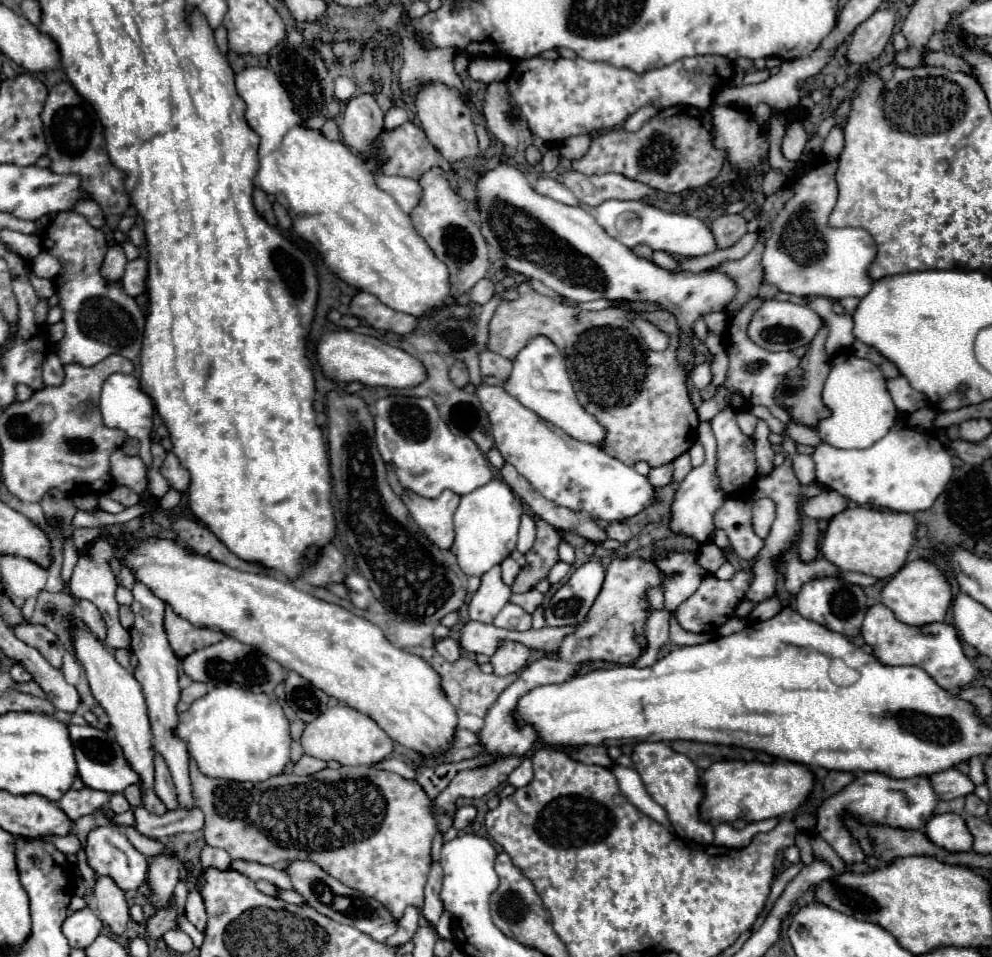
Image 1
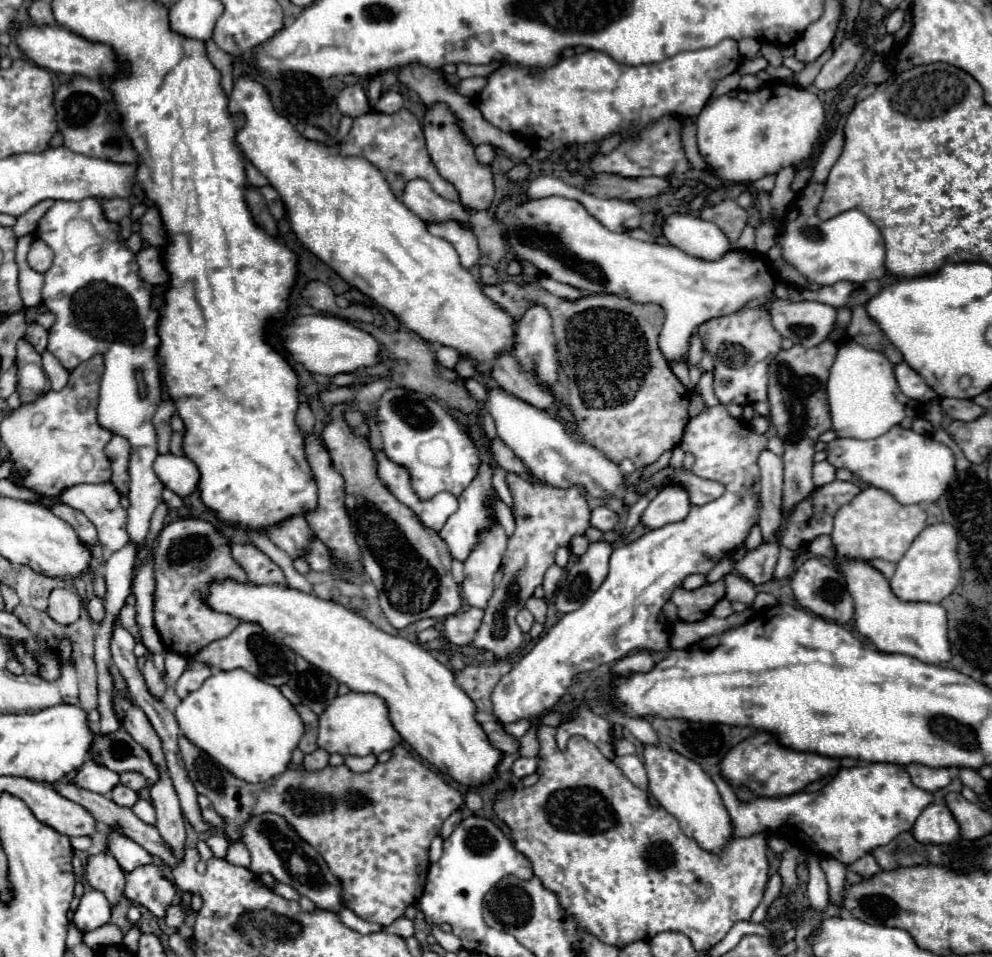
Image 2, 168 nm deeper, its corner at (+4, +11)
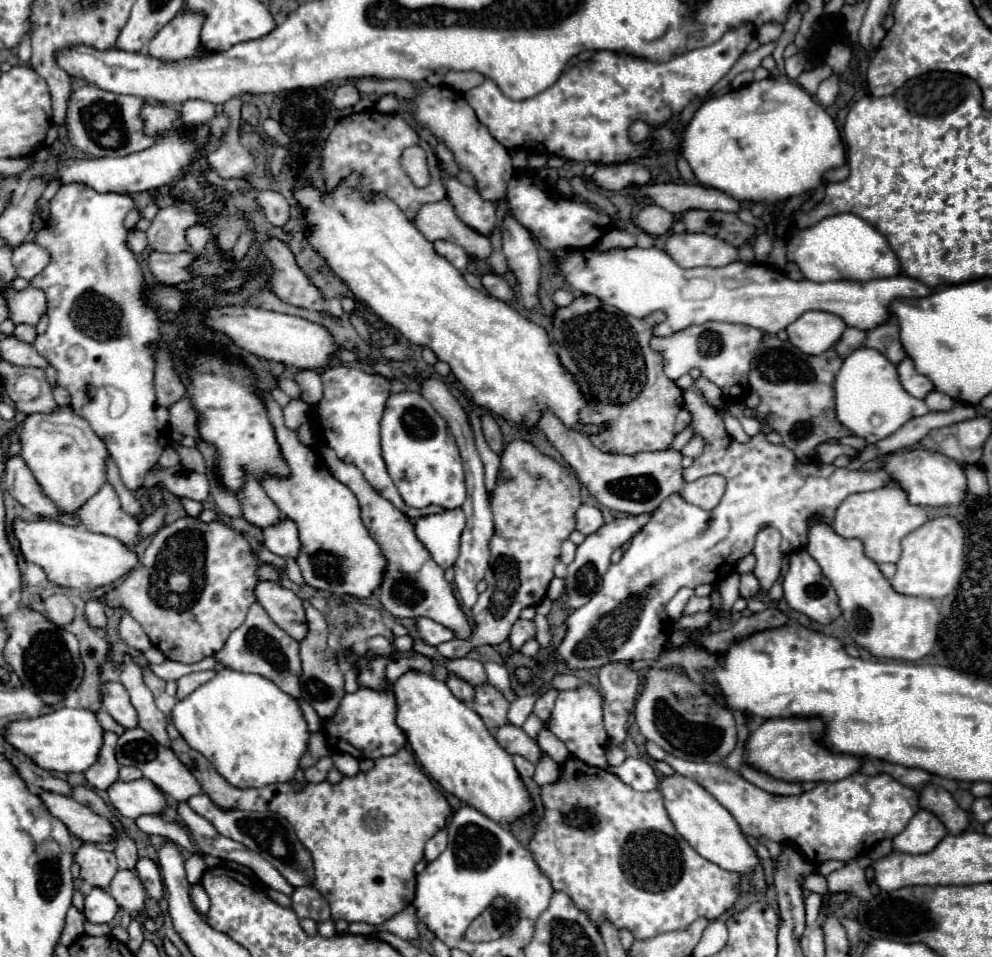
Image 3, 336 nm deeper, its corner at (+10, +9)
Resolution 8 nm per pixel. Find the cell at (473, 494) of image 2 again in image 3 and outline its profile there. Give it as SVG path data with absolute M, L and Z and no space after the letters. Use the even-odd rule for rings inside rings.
M451 509L435 515L411 519L417 539L427 547L433 561L449 569L459 557L459 537L465 527L465 515L461 509Z

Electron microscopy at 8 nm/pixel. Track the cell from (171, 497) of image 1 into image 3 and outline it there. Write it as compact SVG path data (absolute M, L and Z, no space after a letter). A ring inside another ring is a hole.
M123 611L121 623L119 623L119 633L121 633L121 639L123 639L127 645L135 647L137 651L147 651L147 649L153 647L151 641L149 641L149 637L145 635L143 627L141 627L127 611Z

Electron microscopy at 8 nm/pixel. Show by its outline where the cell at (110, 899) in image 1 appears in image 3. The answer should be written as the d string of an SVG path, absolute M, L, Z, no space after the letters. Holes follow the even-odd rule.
M83 843L75 853L75 861L81 867L81 879L101 889L109 887L113 875L119 869L115 855L97 849L95 843Z

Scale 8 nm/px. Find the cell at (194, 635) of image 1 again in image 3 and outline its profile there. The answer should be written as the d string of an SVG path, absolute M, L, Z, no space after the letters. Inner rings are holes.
M183 517L171 525L161 527L155 537L151 537L139 567L133 569L121 585L97 597L97 601L105 603L107 607L129 611L129 615L145 629L151 643L161 649L167 659L179 663L197 663L209 655L215 655L215 651L221 651L229 633L245 621L247 609L257 601L257 565L259 563L251 553L249 541L239 531L219 521L203 523L193 517Z

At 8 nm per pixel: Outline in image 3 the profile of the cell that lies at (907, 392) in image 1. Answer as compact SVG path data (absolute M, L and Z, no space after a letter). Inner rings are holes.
M911 357L903 359L903 361L897 365L897 371L899 371L901 385L903 385L905 391L909 391L913 397L923 399L923 397L933 389L931 379L927 379L925 375L919 375L919 373L915 371L915 365L913 365L913 359L911 359Z

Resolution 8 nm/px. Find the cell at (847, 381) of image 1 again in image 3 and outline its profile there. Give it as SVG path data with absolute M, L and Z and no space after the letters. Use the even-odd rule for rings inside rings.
M859 349L851 353L837 375L835 381L835 399L837 399L837 419L857 437L863 437L867 443L877 443L891 433L895 433L909 419L929 413L929 407L923 399L915 399L903 391L899 383L897 367L875 349Z

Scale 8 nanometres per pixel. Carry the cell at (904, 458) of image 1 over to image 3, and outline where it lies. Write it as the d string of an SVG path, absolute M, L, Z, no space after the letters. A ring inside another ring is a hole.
M925 449L895 453L889 457L885 469L907 491L909 503L913 503L913 505L943 507L943 505L959 505L965 499L967 477L963 475L963 467L959 463L955 463L953 459L947 459L941 453L931 453Z

